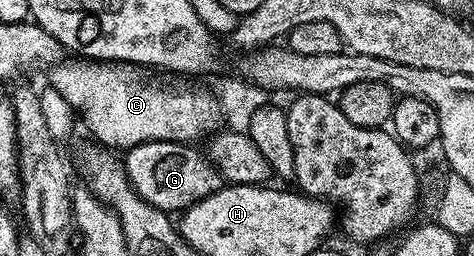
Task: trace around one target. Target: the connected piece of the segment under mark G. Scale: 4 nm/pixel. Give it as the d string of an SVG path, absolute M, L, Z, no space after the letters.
M141 143L138 147L128 148L126 155L129 156L124 156L123 169L128 172L133 188L145 198L145 202L155 205L166 213L174 213L173 211L181 213L211 197L223 187L221 181L223 175L216 163L208 154L200 155L195 148L196 146L188 143Z

